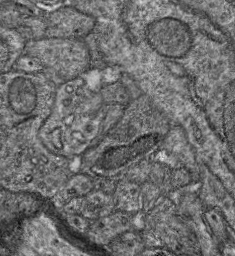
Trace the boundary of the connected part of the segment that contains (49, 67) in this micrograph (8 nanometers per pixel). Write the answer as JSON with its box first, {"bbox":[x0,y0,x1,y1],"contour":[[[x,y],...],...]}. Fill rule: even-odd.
{"bbox":[24,38,90,81],"contour":[[[79,38],[27,40],[24,54],[37,59],[43,71],[52,71],[65,81],[79,77],[90,68],[88,48]]]}

